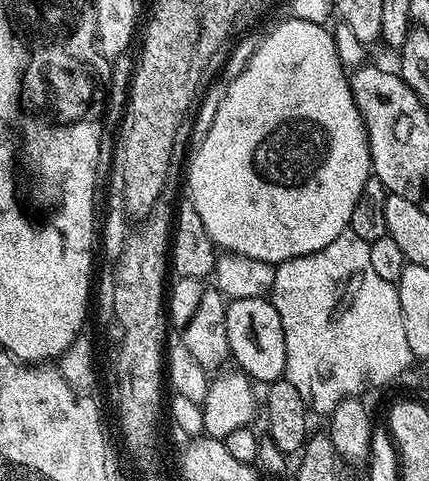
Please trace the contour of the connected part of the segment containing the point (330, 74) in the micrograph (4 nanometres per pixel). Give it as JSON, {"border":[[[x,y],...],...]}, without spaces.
{"border":[[[288,16],[268,37],[264,36],[256,53],[236,77],[230,78],[226,86],[227,94],[217,111],[211,128],[198,142],[199,150],[191,157],[191,166],[187,169],[187,189],[189,200],[197,207],[197,215],[205,223],[205,229],[220,250],[229,253],[240,253],[251,259],[261,259],[278,263],[297,259],[301,255],[313,255],[313,251],[321,251],[337,235],[348,232],[353,215],[353,207],[357,207],[357,199],[361,199],[361,191],[365,183],[373,176],[371,171],[371,152],[367,128],[363,122],[361,111],[351,94],[351,82],[339,53],[335,50],[335,39],[330,28],[317,22],[307,22],[294,16]]]}

